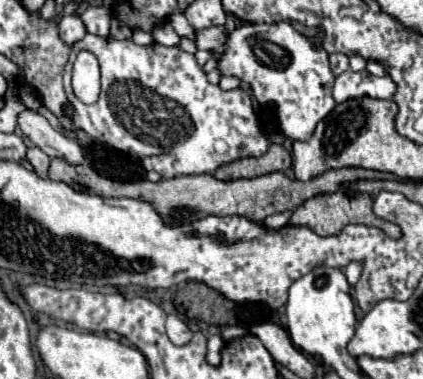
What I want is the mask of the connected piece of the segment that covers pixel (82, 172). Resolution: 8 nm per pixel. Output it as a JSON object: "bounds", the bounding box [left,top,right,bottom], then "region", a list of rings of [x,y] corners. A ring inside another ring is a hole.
{"bounds":[49,159,357,225],"region":[[[53,159],[49,167],[49,179],[51,181],[63,181],[67,185],[79,185],[81,189],[99,195],[99,197],[133,197],[143,199],[151,203],[151,207],[163,217],[165,225],[187,225],[191,221],[197,221],[199,217],[207,215],[245,215],[251,217],[255,223],[263,223],[267,215],[273,215],[275,211],[293,211],[303,201],[321,195],[321,193],[335,193],[339,189],[339,183],[355,181],[357,173],[353,175],[353,169],[329,169],[327,173],[313,177],[311,181],[299,181],[289,179],[285,173],[269,173],[253,179],[237,179],[237,181],[219,181],[213,175],[191,175],[191,177],[175,177],[175,179],[163,179],[159,183],[151,181],[133,181],[133,183],[119,183],[111,181],[107,177],[101,177],[97,171],[93,171],[87,165],[69,165],[63,159]]]}

